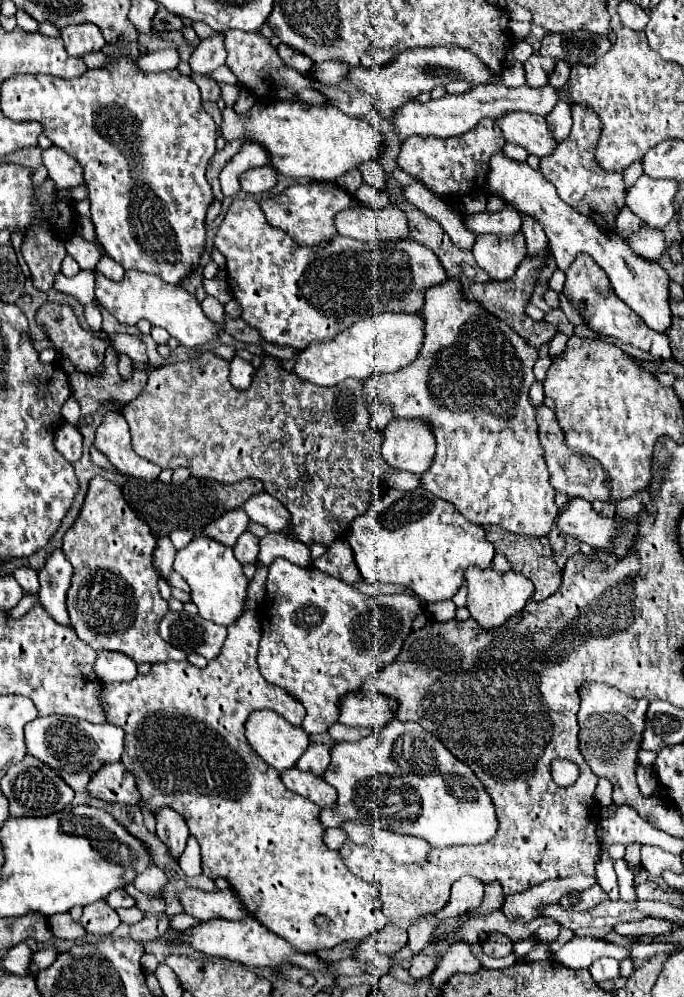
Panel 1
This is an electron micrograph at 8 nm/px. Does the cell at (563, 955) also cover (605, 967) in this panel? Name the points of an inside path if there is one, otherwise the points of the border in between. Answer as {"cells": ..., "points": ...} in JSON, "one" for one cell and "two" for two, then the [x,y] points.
{"cells":"two","points":[[589,970],[589,967],[591,967],[591,965],[601,957],[612,957],[613,959],[617,959],[617,961],[620,962]]}

